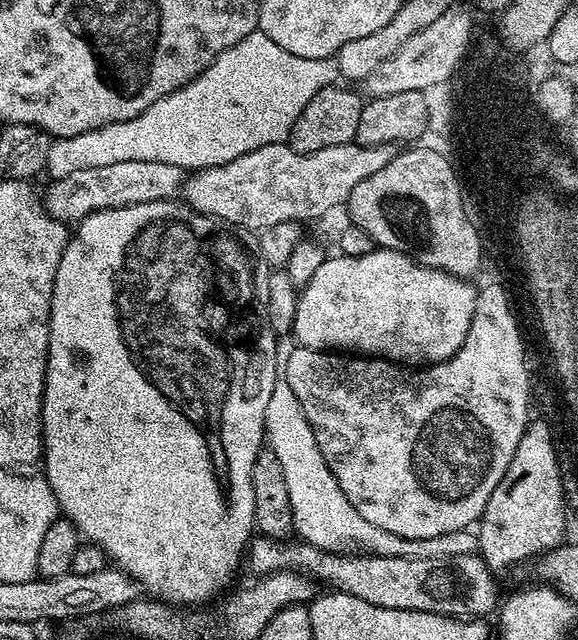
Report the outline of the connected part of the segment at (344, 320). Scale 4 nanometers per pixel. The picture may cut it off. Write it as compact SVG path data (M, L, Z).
M377 247L370 254L361 256L329 255L322 262L310 282L299 293L297 312L294 318L291 335L301 348L318 348L321 350L335 350L341 354L359 354L369 358L390 360L400 365L425 366L440 364L444 360L451 359L466 341L467 331L470 330L471 318L474 317L477 289L471 288L467 279L452 276L449 272L443 272L437 268L428 268L425 264L418 264L405 252L395 252L389 248Z

